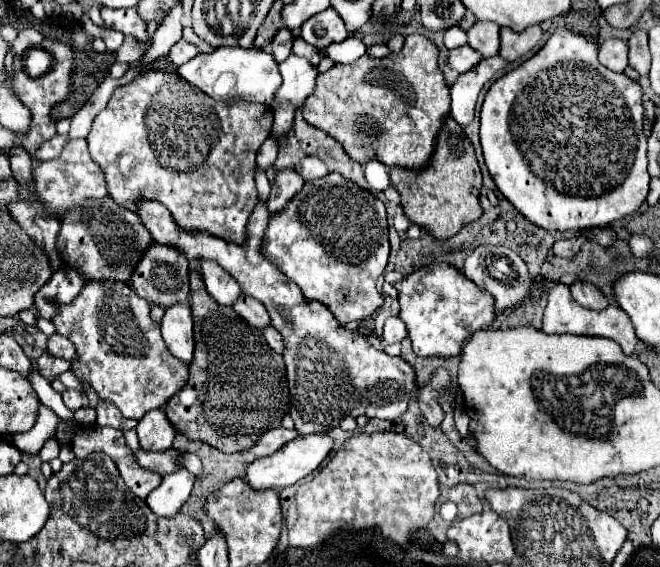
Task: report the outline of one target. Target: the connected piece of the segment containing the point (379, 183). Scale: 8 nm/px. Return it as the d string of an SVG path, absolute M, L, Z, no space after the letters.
M372 159L364 165L366 171L366 181L373 191L384 191L390 185L390 177L388 177L388 167L384 167L380 161Z

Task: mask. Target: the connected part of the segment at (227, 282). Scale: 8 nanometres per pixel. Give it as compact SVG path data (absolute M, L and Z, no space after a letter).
M200 263L200 273L208 287L208 293L218 303L232 305L236 299L240 299L240 295L242 295L240 285L222 267L216 267L216 263Z

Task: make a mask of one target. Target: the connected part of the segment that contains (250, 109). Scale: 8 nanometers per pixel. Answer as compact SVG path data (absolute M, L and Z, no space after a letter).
M146 71L132 83L118 87L106 109L98 113L88 133L92 159L104 167L110 197L136 211L140 199L158 201L172 211L180 227L202 229L224 241L244 243L246 225L256 207L256 155L272 129L272 109L258 103L212 101L192 83L184 83L178 73Z

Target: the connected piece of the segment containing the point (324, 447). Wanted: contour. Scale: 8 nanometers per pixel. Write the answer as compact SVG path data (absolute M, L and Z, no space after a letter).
M308 435L308 437L300 437L300 439L294 439L290 443L286 443L280 451L268 455L268 457L262 457L262 459L254 459L248 463L246 467L246 477L244 481L256 489L256 491L264 491L264 489L286 489L294 483L298 483L300 479L304 479L306 475L310 475L324 459L326 455L332 451L332 439L328 435Z

